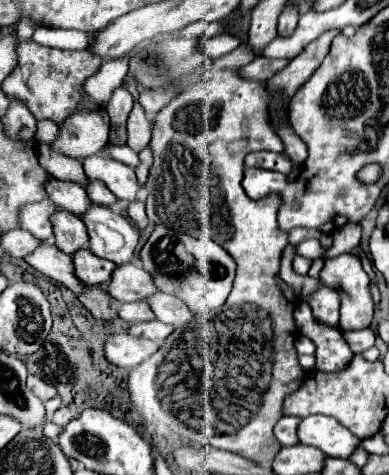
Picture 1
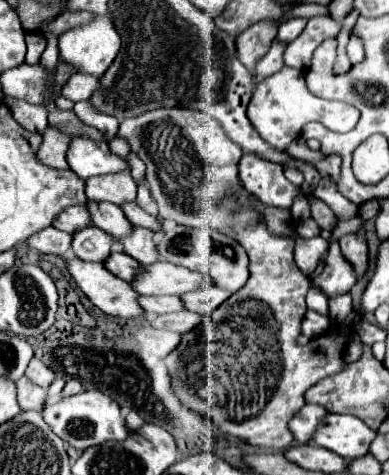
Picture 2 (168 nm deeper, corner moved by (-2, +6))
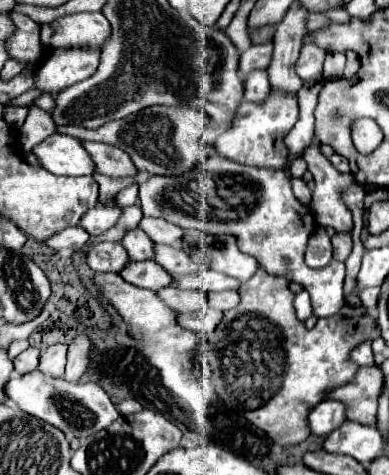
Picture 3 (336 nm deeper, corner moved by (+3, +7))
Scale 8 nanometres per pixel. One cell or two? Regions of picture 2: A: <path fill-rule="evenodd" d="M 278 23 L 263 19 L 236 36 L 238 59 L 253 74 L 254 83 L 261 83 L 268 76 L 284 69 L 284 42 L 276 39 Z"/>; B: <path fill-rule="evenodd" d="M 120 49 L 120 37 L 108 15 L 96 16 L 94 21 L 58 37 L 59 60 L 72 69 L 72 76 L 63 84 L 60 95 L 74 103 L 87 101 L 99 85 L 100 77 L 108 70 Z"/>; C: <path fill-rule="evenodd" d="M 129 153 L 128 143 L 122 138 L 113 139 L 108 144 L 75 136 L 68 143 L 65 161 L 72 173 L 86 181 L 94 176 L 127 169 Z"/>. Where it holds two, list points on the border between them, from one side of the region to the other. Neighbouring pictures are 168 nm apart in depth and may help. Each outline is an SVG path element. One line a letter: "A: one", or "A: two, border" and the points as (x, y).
A: two, border (275, 39), (270, 44), (267, 52), (254, 65), (253, 73)
B: two, border (73, 72), (89, 73), (99, 77)
C: two, border (109, 144), (110, 150), (127, 163)

